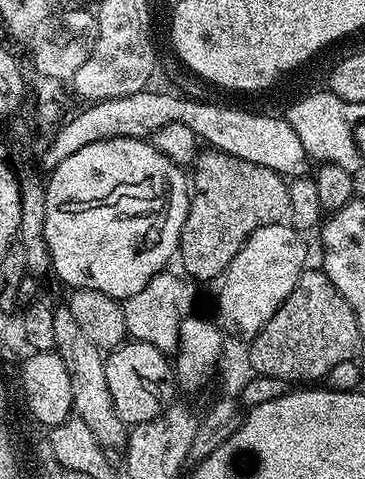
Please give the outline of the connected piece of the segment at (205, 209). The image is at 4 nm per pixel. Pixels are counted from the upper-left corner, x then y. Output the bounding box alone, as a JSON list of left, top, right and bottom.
[178,152,288,283]

